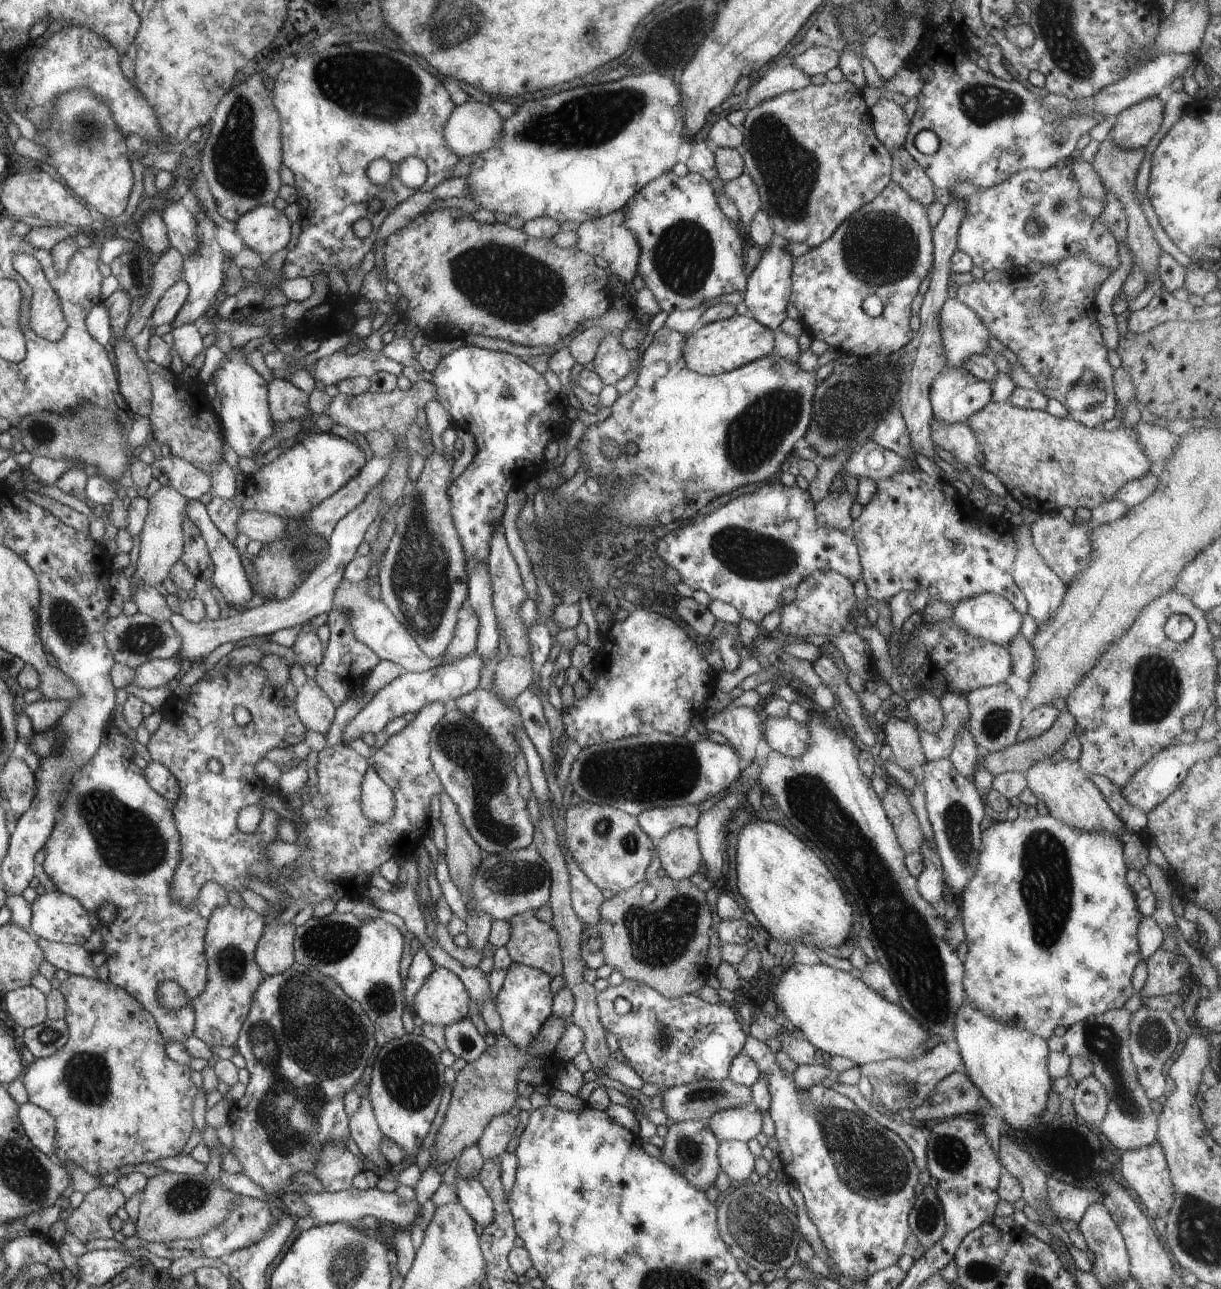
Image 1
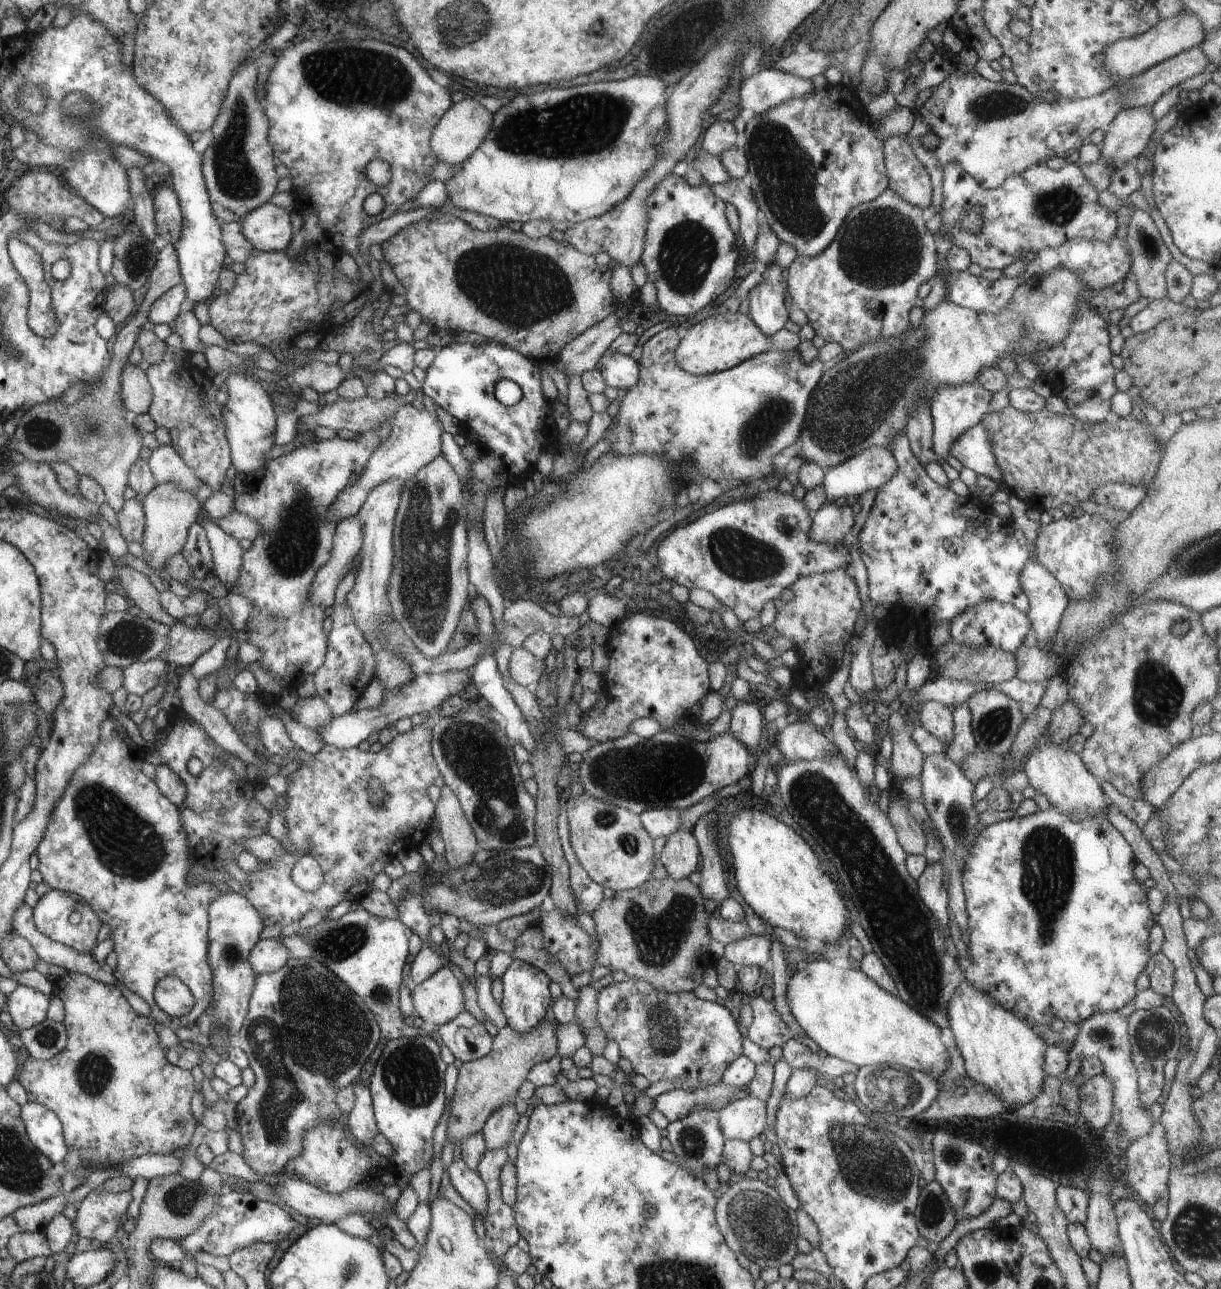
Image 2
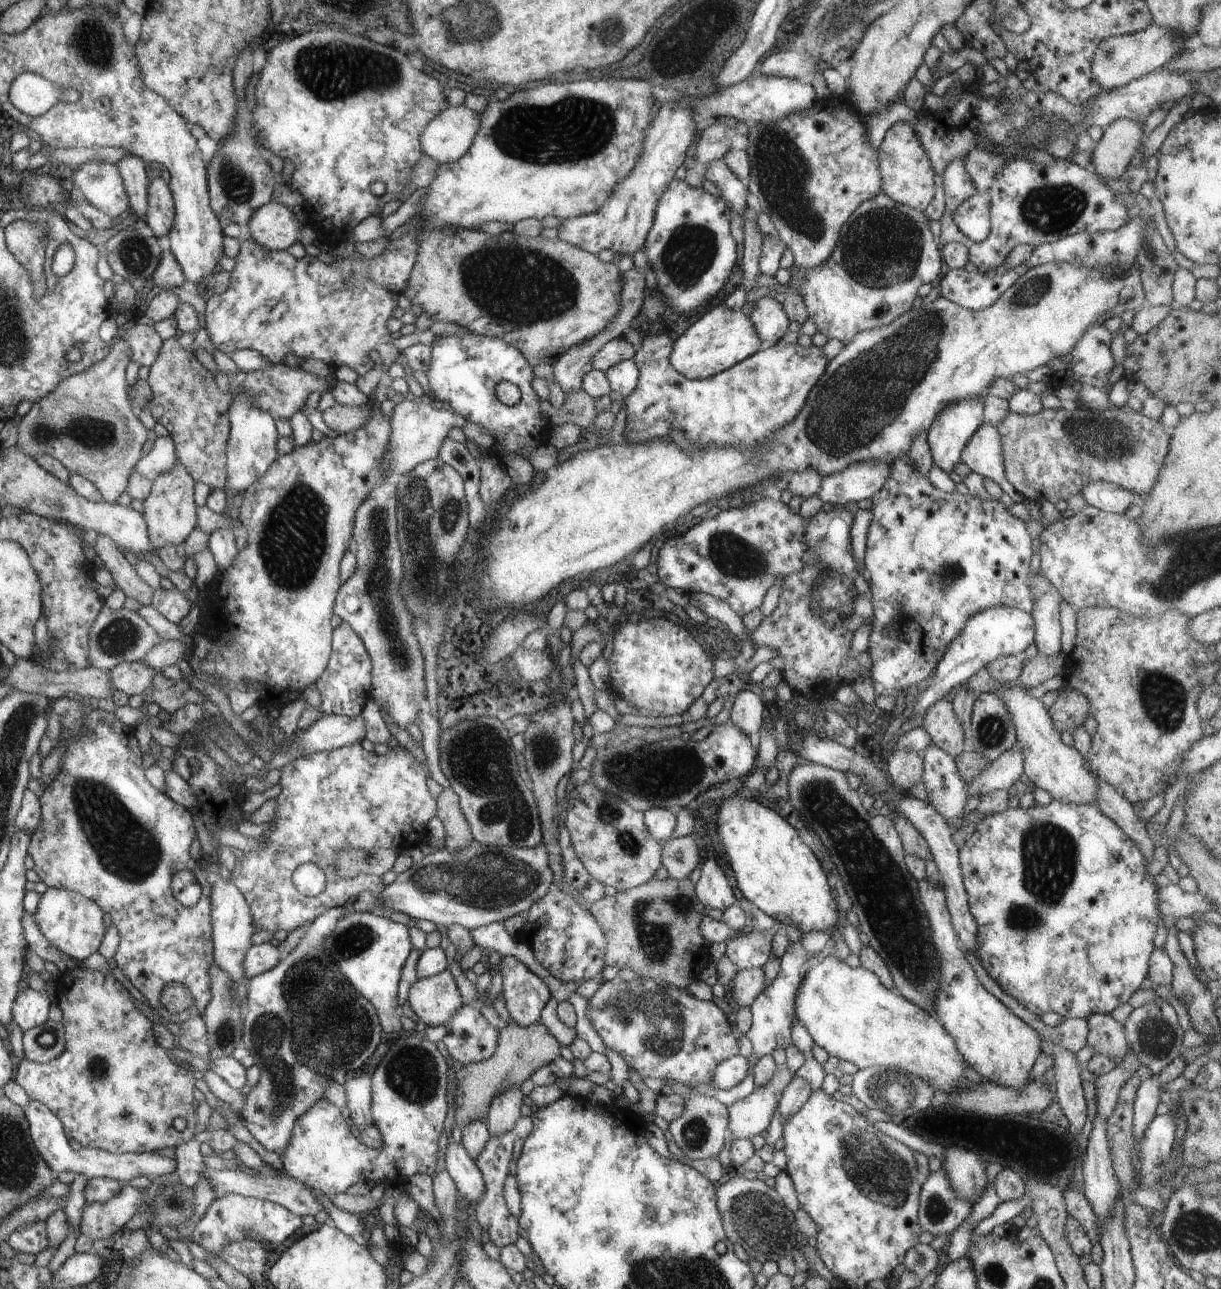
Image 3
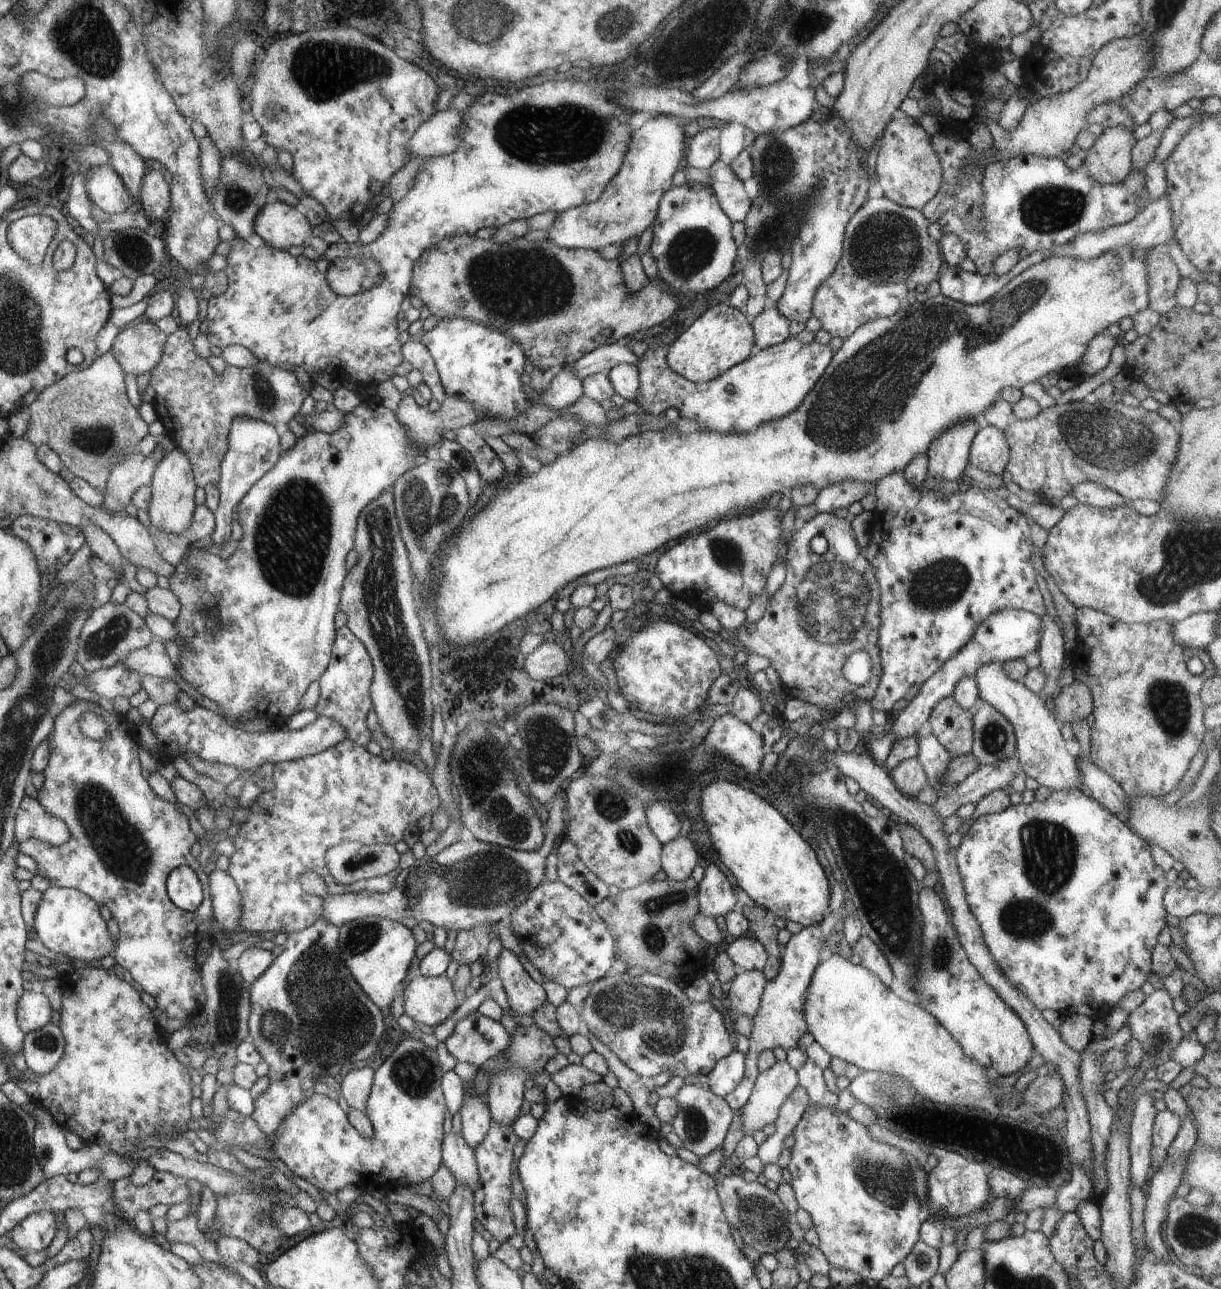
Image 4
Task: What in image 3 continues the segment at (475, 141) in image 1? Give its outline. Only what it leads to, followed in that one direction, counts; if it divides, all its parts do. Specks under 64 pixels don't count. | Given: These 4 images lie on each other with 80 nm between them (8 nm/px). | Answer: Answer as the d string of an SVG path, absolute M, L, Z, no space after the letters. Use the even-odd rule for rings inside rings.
M463 105L445 108L425 128L423 151L439 163L451 163L462 158L472 146L480 128L479 111Z

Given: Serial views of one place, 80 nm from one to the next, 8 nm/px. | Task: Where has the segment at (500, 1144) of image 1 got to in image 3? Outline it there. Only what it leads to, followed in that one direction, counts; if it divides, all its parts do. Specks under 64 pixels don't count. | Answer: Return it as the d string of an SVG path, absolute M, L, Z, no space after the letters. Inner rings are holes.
M508 1087L504 1093L494 1098L484 1116L489 1136L497 1137L513 1131L514 1124L522 1117L522 1098L524 1095L520 1087Z

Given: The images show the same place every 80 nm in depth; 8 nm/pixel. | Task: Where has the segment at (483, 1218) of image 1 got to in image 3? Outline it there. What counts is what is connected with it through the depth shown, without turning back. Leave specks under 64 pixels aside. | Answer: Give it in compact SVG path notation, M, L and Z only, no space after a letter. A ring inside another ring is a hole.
M454 1142L447 1147L444 1156L446 1170L454 1181L459 1195L465 1197L470 1204L475 1206L484 1196L485 1182L482 1173L462 1143Z

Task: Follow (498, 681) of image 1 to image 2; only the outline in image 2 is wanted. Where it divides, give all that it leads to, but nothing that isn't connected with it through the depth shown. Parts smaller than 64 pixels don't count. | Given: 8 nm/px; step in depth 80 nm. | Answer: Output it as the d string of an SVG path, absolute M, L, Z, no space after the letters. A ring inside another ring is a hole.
M523 646L513 650L508 668L510 679L520 686L529 688L533 688L545 670L543 662Z

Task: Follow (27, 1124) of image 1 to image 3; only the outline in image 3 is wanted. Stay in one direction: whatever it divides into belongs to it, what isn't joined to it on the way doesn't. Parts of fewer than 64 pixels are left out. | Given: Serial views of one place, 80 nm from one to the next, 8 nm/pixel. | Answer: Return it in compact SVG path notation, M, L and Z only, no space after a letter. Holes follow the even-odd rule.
M30 1101L27 1111L25 1111L25 1117L29 1121L29 1135L34 1146L58 1176L64 1172L74 1172L77 1175L85 1175L88 1179L104 1177L125 1183L136 1177L148 1177L154 1180L156 1177L174 1175L177 1169L174 1159L158 1155L158 1153L115 1155L88 1147L83 1147L82 1150L75 1152L70 1147L69 1138L65 1135L62 1121L44 1103Z

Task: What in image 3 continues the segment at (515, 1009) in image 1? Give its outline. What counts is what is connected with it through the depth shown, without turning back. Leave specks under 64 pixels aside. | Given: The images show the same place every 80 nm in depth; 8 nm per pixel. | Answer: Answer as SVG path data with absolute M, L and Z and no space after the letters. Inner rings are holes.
M505 956L502 958L500 970L503 976L504 1004L512 1021L521 1027L529 1027L541 1020L542 1009L551 999L550 990L543 979L531 971L521 960Z

